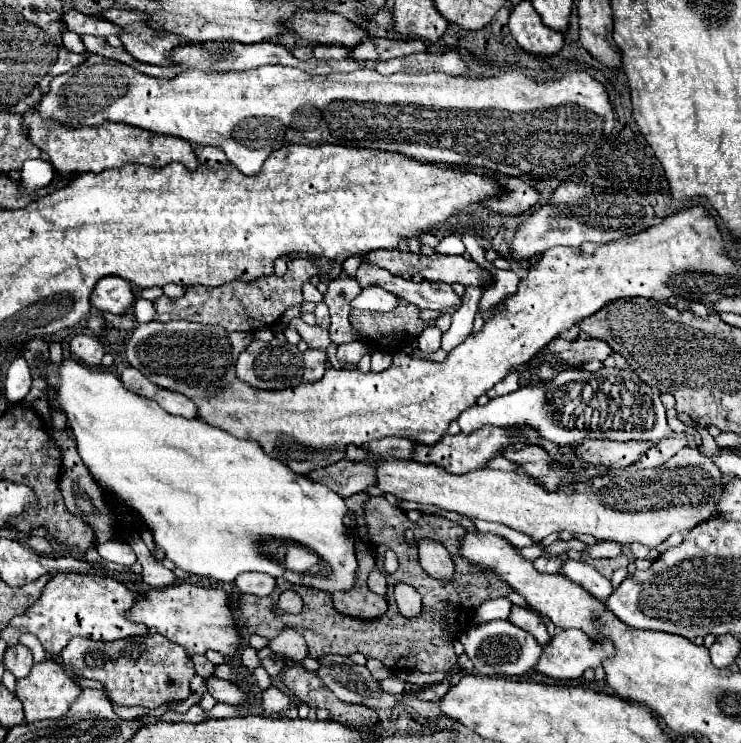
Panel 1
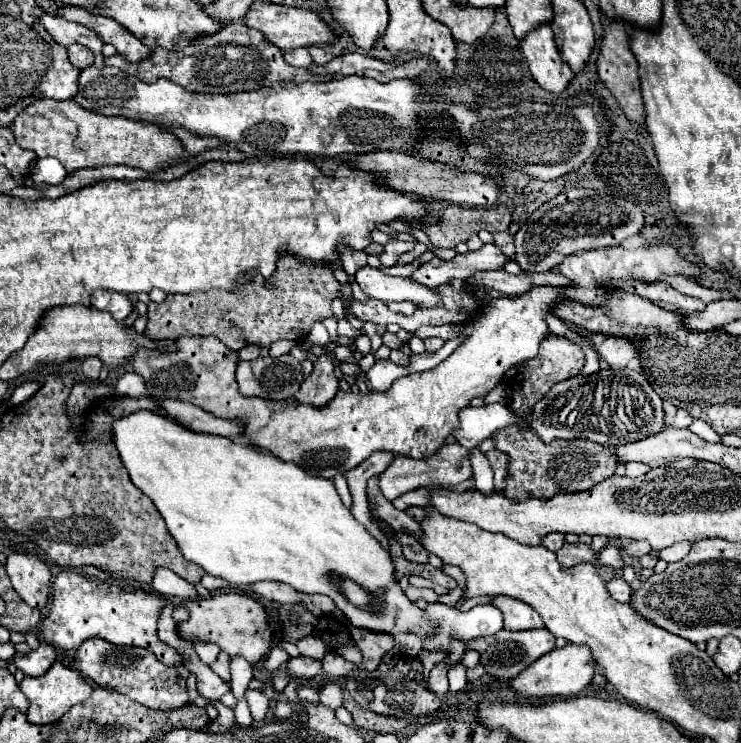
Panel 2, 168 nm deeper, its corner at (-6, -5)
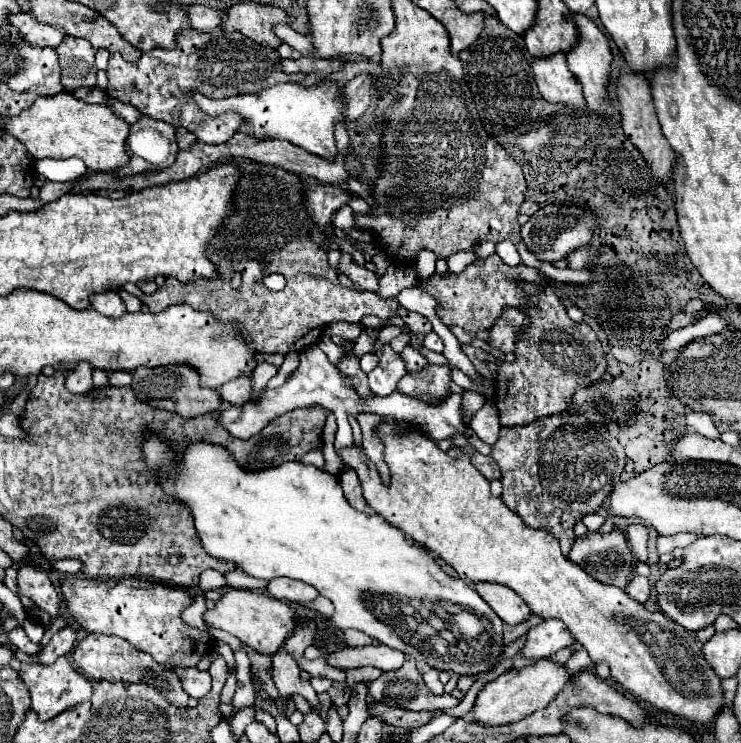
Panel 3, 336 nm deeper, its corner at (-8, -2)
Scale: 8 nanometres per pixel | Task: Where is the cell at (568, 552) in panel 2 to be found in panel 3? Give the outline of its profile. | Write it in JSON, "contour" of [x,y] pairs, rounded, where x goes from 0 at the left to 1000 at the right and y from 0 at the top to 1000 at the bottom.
{"contour":[[[826,713],[823,719],[794,716],[785,724],[777,724],[767,751],[815,786],[842,791],[850,778],[856,778],[853,743],[837,713]]]}

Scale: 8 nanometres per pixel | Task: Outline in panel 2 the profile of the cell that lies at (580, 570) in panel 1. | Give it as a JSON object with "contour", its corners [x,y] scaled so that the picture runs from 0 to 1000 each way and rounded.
{"contour":[[[826,779],[821,785],[821,795],[823,801],[837,809],[837,812],[850,812],[850,803],[853,803],[853,790],[842,782],[842,779]]]}

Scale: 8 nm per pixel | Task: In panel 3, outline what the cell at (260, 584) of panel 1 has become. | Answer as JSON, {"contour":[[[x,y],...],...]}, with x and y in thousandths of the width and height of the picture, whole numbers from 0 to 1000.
{"contour":[[[370,778],[362,783],[359,794],[372,808],[394,810],[394,813],[402,813],[410,818],[418,818],[418,813],[432,802],[429,794],[424,794],[424,789],[408,786],[394,778]]]}

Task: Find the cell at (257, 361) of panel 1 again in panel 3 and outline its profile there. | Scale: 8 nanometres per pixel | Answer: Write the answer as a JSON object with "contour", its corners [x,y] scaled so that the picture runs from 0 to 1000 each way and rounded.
{"contour":[[[324,506],[321,511],[310,511],[302,520],[294,522],[300,538],[310,541],[310,544],[329,544],[337,536],[340,528],[340,506]]]}

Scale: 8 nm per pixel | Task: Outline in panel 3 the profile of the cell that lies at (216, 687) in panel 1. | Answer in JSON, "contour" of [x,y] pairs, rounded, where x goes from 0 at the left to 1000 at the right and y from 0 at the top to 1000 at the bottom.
{"contour":[[[235,899],[235,904],[243,910],[246,926],[259,937],[259,939],[275,939],[283,931],[286,913],[281,904],[270,904],[267,899]]]}

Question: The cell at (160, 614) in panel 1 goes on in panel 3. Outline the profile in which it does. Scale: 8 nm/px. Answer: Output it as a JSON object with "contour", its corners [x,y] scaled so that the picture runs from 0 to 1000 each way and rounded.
{"contour":[[[308,791],[300,799],[300,805],[291,810],[291,816],[275,824],[275,837],[283,845],[297,845],[310,851],[313,856],[318,856],[321,861],[327,861],[351,880],[370,880],[378,875],[383,861],[397,848],[397,821],[386,810],[362,805],[348,797]]]}

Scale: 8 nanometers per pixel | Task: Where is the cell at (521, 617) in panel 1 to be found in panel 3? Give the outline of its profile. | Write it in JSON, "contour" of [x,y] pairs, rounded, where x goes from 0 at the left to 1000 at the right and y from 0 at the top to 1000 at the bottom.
{"contour":[[[645,783],[637,789],[659,813],[661,818],[677,832],[677,837],[683,837],[686,843],[696,843],[704,840],[715,832],[715,818],[710,816],[710,810],[688,791],[677,789],[677,786],[661,786],[661,783]]]}

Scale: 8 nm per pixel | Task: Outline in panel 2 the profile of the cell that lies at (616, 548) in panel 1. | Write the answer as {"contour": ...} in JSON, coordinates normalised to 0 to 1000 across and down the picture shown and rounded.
{"contour":[[[853,728],[848,736],[845,736],[845,744],[853,747],[853,750],[869,750],[874,744],[880,744],[880,736],[874,728]]]}

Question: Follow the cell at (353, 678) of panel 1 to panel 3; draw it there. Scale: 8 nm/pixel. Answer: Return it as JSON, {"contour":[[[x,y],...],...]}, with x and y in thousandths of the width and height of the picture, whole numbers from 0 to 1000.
{"contour":[[[553,883],[548,886],[540,902],[516,904],[513,913],[499,918],[497,931],[507,945],[516,945],[524,950],[540,950],[540,953],[561,956],[561,958],[605,956],[621,946],[610,934],[596,934],[596,937],[583,934],[575,926],[570,907],[561,899],[561,888]]]}

